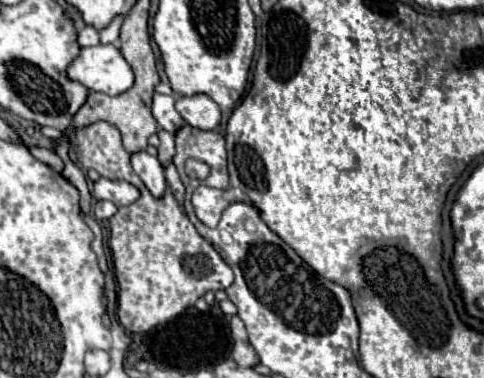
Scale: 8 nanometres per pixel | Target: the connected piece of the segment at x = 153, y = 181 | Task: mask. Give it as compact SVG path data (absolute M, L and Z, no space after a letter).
M136 152L132 154L132 168L140 176L142 184L154 198L164 198L166 192L166 180L162 172L162 164L156 156L150 156L148 152Z

